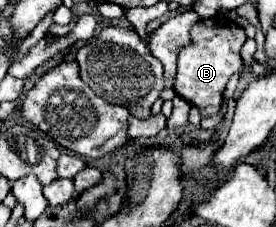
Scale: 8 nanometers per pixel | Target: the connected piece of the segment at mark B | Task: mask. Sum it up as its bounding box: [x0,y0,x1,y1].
[175,17,247,117]

